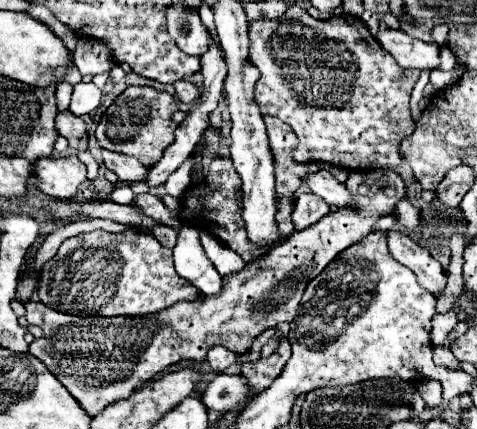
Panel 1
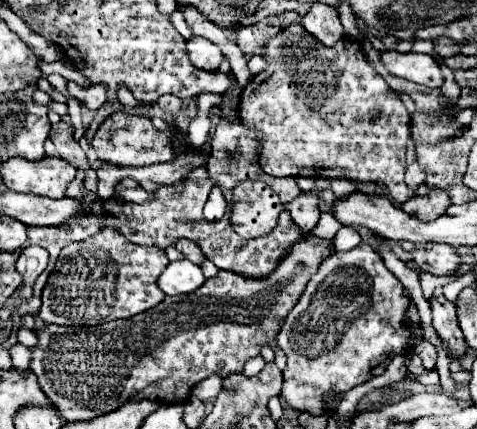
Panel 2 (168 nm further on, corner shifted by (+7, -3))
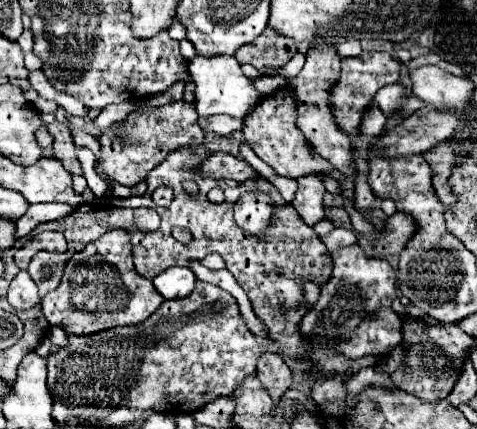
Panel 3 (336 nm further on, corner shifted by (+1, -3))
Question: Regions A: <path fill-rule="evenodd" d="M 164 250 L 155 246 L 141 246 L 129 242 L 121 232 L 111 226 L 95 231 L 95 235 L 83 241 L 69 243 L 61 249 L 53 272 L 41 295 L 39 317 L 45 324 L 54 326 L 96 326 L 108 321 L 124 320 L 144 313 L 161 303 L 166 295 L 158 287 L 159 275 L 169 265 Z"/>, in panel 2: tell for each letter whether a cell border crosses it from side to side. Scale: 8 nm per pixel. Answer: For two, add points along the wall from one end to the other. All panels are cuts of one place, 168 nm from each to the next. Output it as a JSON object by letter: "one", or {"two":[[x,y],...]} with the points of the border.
{"A":"one"}

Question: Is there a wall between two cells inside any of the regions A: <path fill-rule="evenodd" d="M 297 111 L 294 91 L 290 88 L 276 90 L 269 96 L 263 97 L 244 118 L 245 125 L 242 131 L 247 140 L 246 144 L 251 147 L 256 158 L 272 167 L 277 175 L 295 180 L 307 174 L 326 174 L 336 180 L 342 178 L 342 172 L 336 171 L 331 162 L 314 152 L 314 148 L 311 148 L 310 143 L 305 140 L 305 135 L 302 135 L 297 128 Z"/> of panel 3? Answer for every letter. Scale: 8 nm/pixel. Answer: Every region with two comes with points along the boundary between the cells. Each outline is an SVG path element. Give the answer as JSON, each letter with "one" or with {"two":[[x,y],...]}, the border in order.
{"A":"one"}

